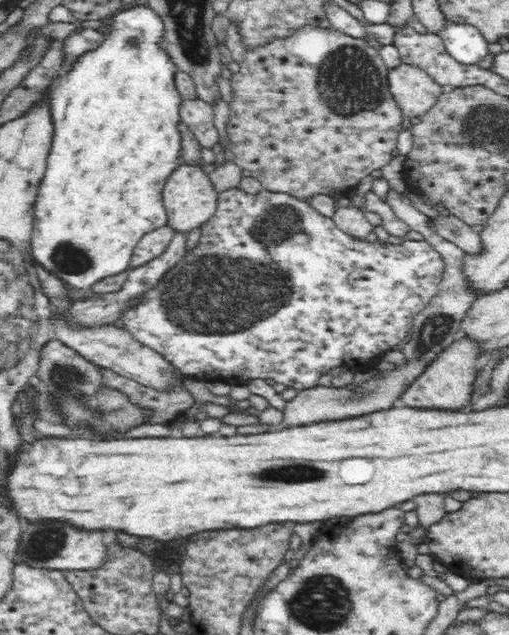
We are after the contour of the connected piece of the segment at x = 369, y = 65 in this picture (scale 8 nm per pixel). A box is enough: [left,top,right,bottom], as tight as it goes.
[225,25,403,200]

